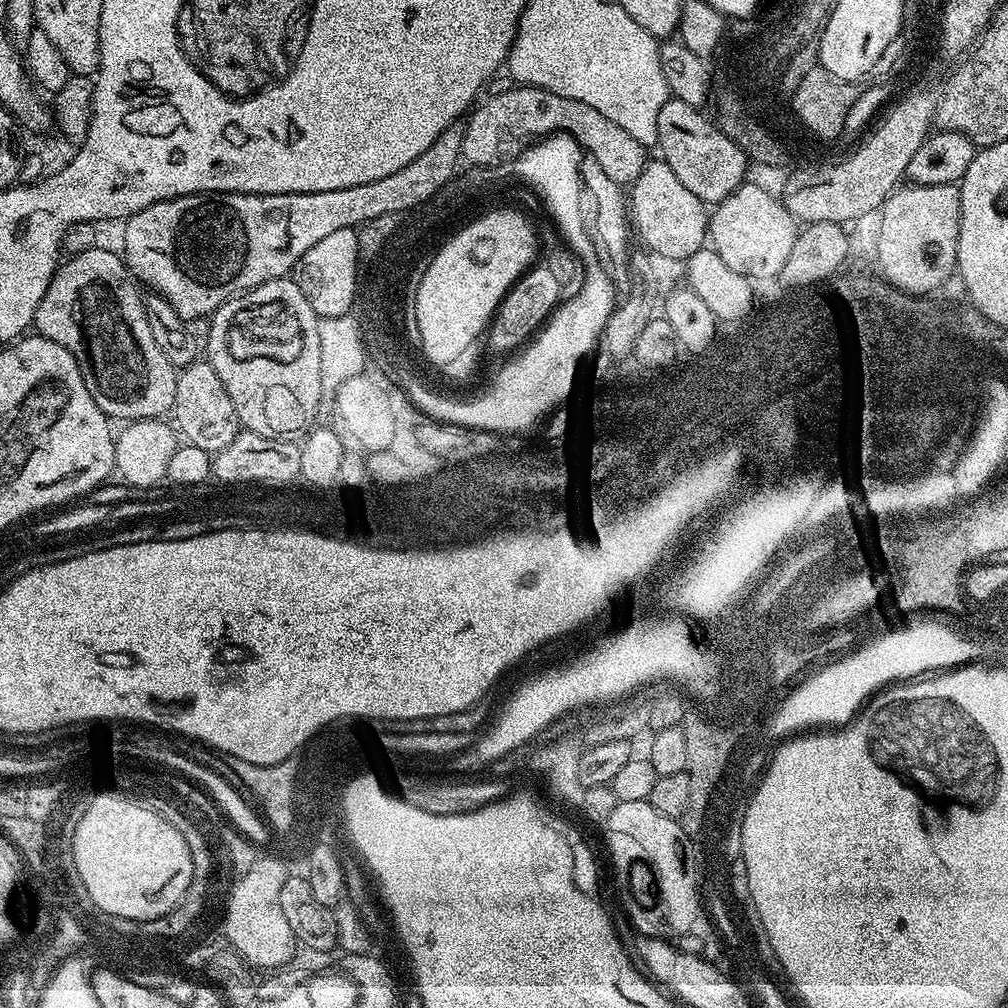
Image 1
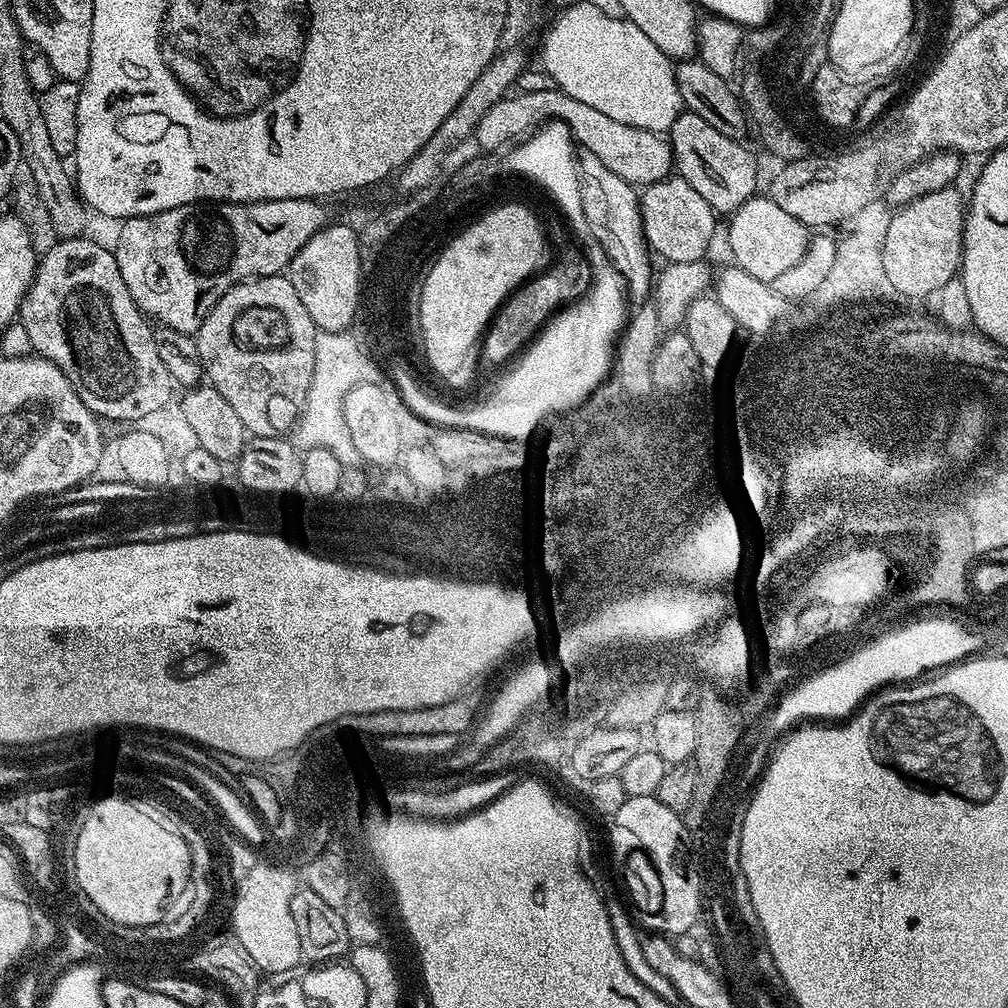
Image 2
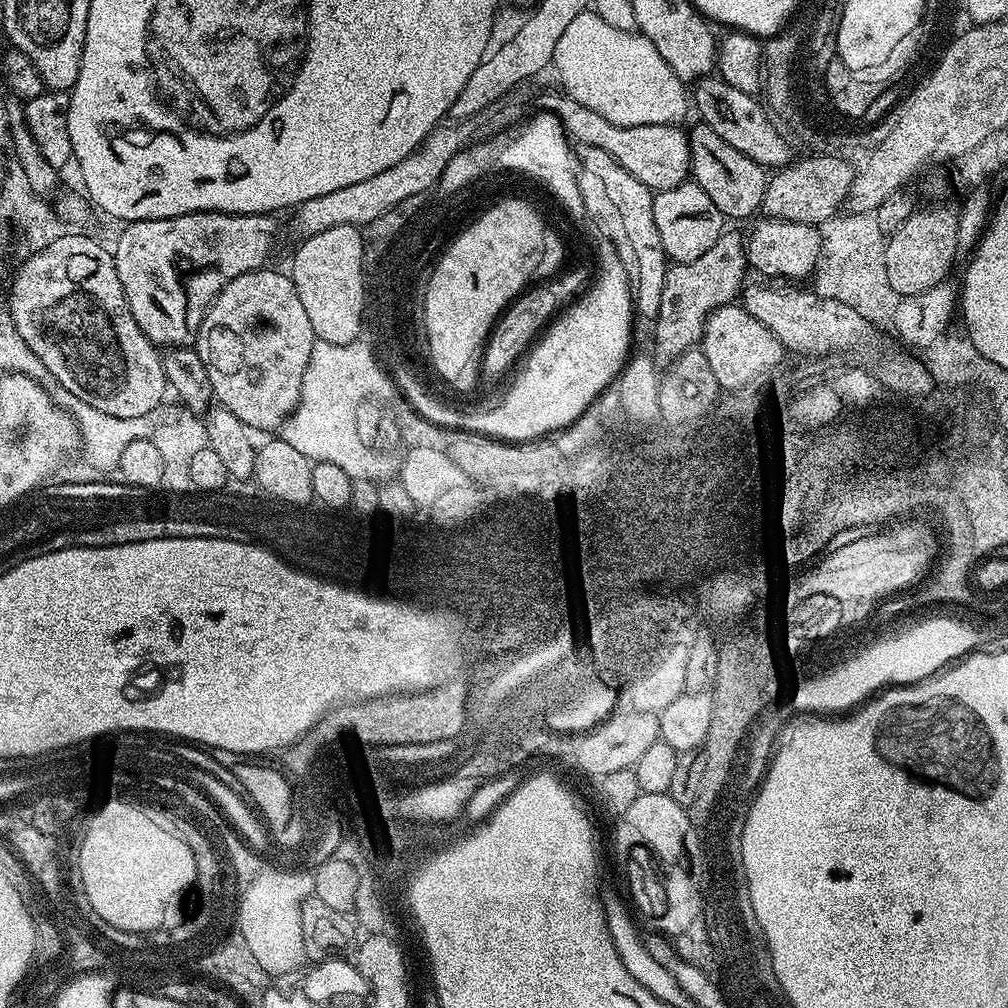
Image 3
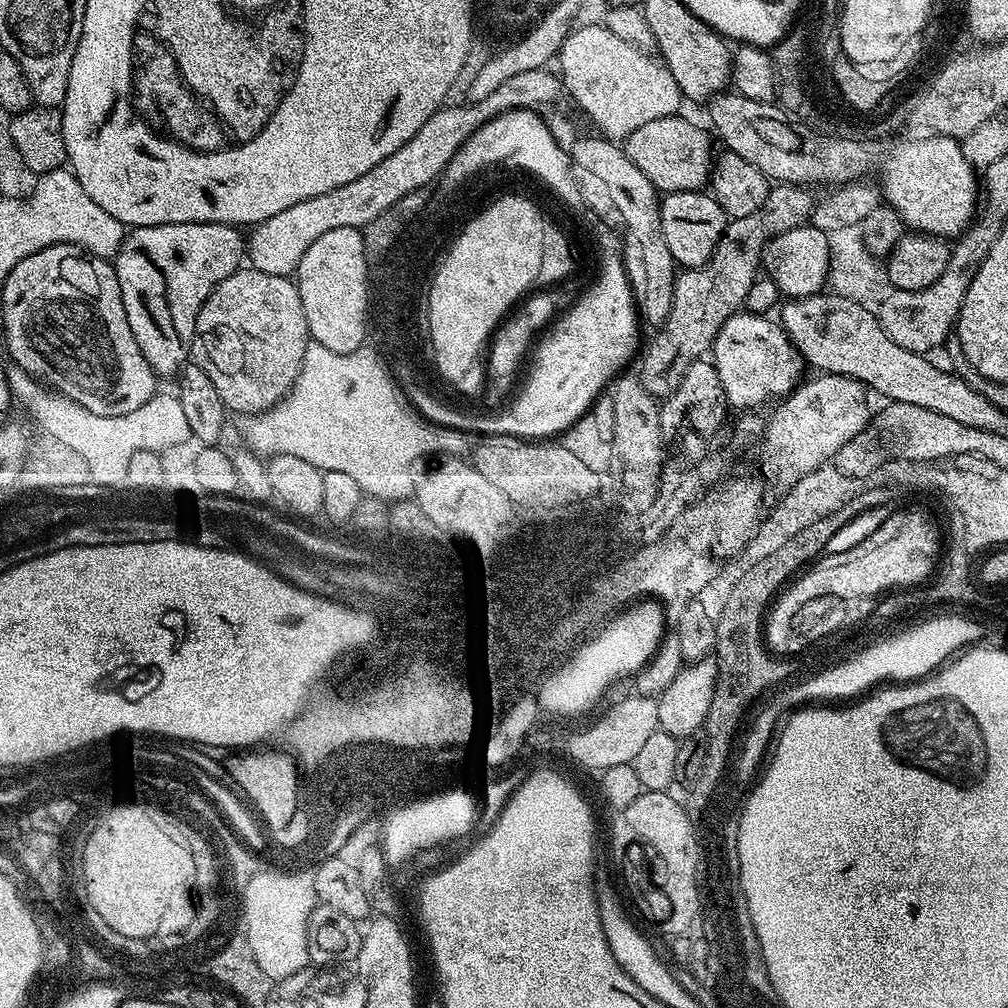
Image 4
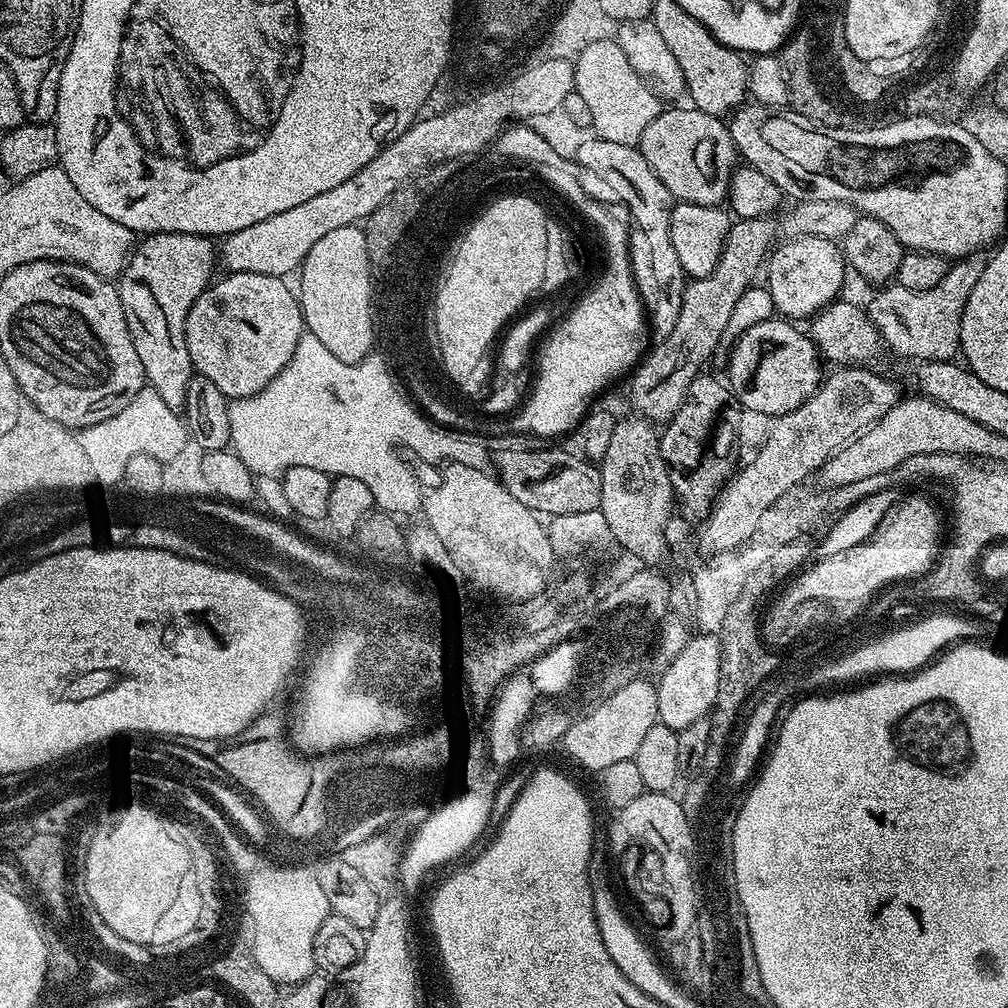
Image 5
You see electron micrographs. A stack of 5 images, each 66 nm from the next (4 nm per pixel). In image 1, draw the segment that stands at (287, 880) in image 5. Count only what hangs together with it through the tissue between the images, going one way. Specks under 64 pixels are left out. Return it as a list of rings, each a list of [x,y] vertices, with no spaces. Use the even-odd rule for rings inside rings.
[[[275,859],[272,864],[259,864],[254,866],[254,871],[248,872],[248,880],[240,880],[240,888],[236,888],[236,896],[232,896],[232,916],[228,916],[228,932],[232,932],[232,940],[240,944],[240,948],[252,955],[252,960],[257,960],[266,970],[280,970],[298,949],[296,935],[286,923],[282,914],[282,882],[286,879],[283,863]]]

